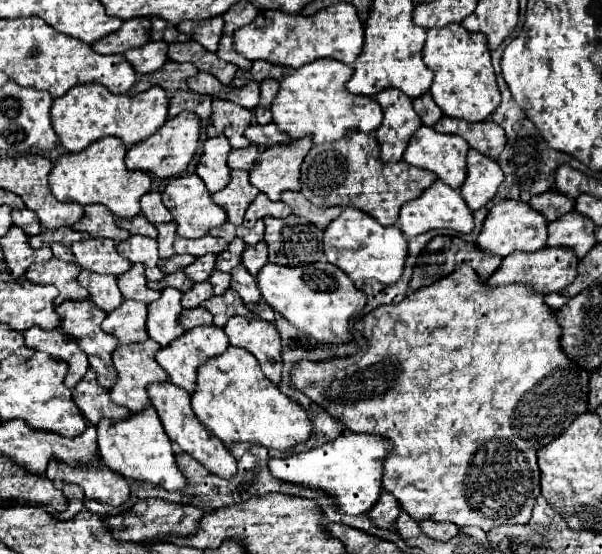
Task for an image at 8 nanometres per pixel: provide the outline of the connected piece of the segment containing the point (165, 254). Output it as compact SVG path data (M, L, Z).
M170 221L170 223L162 223L162 225L156 225L158 229L158 245L160 245L160 259L170 259L174 255L174 249L172 249L172 243L174 243L174 237L176 237L176 223Z

